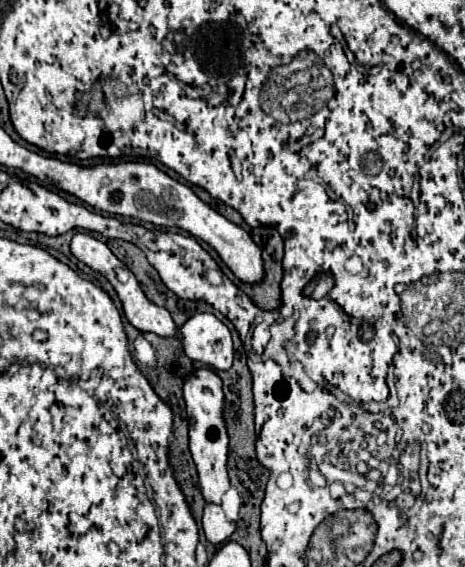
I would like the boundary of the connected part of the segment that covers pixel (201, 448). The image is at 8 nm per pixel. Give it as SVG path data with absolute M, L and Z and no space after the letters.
M203 367L183 381L183 399L187 405L187 419L189 419L189 447L199 473L201 495L205 503L219 505L223 493L231 487L227 477L229 437L223 421L223 383L217 377L217 373Z

